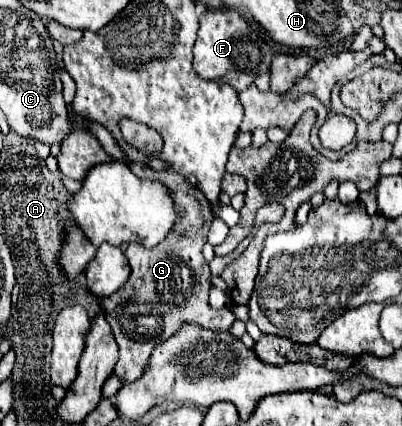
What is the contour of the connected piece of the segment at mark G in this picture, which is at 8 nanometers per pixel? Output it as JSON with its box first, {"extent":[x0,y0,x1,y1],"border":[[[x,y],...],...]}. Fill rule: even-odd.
{"extent":[101,162,235,382],"border":[[[131,162],[129,168],[139,178],[159,178],[173,192],[177,222],[169,236],[155,248],[143,248],[139,244],[129,244],[125,256],[131,266],[131,276],[115,294],[101,300],[101,310],[105,320],[109,322],[115,342],[119,346],[119,360],[115,364],[115,376],[123,382],[135,382],[141,378],[143,368],[151,356],[151,350],[173,336],[183,322],[197,322],[203,328],[213,332],[229,330],[235,322],[235,314],[231,310],[217,310],[209,306],[209,290],[211,290],[211,272],[209,264],[201,254],[201,248],[207,242],[207,232],[213,220],[209,200],[187,182],[181,174],[155,172],[147,164]],[[195,196],[201,196],[201,204]],[[145,290],[145,292],[143,292]],[[143,306],[149,306],[149,314],[141,314]]]}

